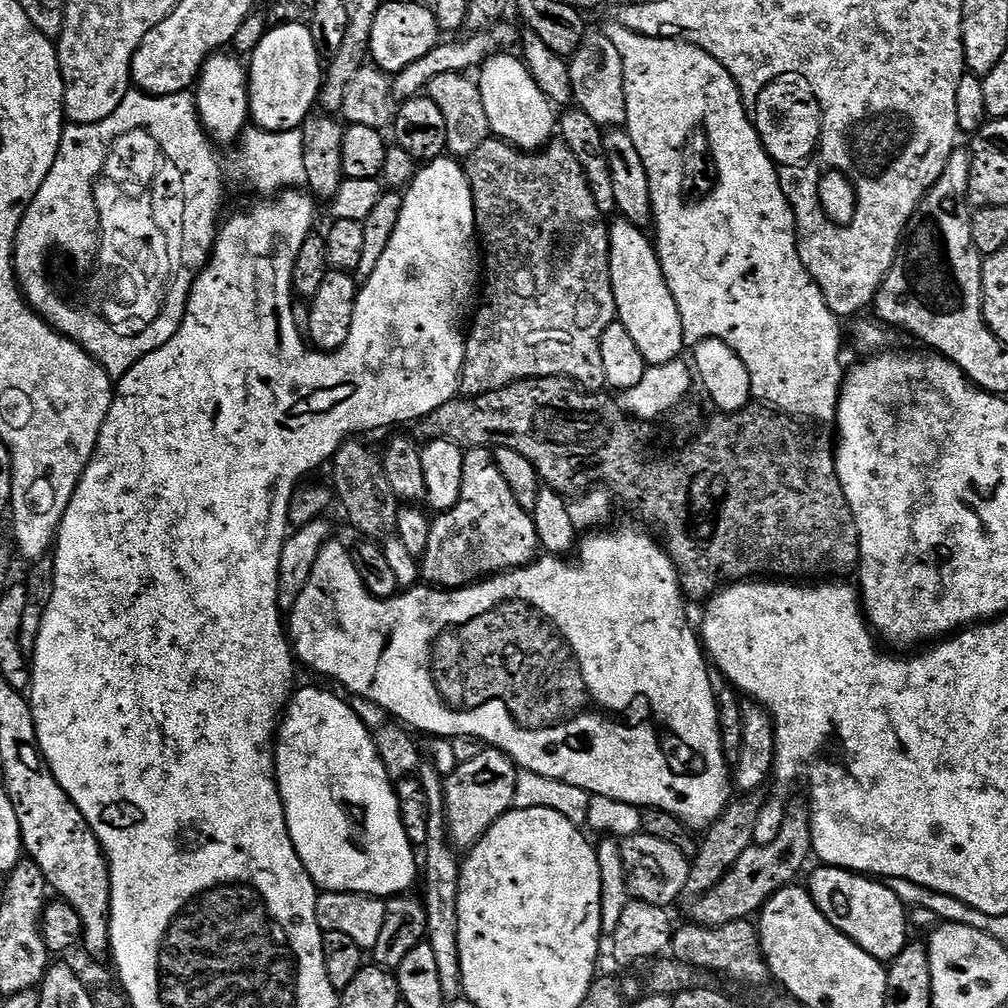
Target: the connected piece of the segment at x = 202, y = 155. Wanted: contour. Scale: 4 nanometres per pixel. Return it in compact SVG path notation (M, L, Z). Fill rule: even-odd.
M130 90L130 91L129 91L129 92L128 92L128 93L127 93L127 94L126 94L126 98L122 98L122 102L121 102L121 103L120 103L120 105L119 105L119 106L118 106L118 110L114 110L114 114L110 114L110 118L106 118L106 119L105 119L105 120L103 120L103 121L102 121L102 122L98 122L98 123L97 123L97 124L74 124L74 123L69 123L69 124L68 124L68 125L67 125L67 127L65 127L65 129L64 129L64 133L63 133L63 134L62 134L62 142L61 142L61 143L60 143L60 149L59 149L59 150L58 150L58 154L57 154L57 155L56 155L56 161L55 161L55 162L54 162L54 166L50 166L50 174L46 174L46 182L42 182L42 186L41 186L41 187L40 187L40 189L39 189L39 190L38 190L38 194L34 194L34 198L33 198L33 199L32 199L32 201L31 201L31 202L30 202L30 206L29 206L29 207L28 207L28 208L27 208L27 209L26 209L26 211L24 211L24 217L23 217L23 218L22 218L22 222L21 222L21 223L20 223L20 225L19 225L19 226L18 226L18 234L17 234L17 235L16 235L16 255L15 255L15 257L14 257L14 263L15 263L15 265L16 265L16 279L17 279L17 281L18 281L18 283L19 283L19 285L20 285L20 290L21 290L21 292L23 292L23 293L24 293L24 299L25 299L25 300L27 300L27 301L28 301L28 303L29 303L29 304L31 304L31 305L32 305L32 307L33 307L33 308L35 308L35 309L36 309L36 311L37 311L37 312L39 312L39 313L40 313L40 315L41 315L41 316L43 316L43 317L44 317L44 319L45 319L45 320L47 320L47 321L48 321L48 323L49 323L49 324L51 324L51 325L52 325L52 327L53 327L53 328L55 328L55 329L56 329L56 331L57 331L57 332L62 332L62 333L64 333L64 335L66 335L66 336L68 336L68 337L70 337L70 338L71 338L71 340L75 340L75 341L76 341L76 343L77 343L77 344L80 344L80 345L81 345L81 346L82 346L82 350L86 350L86 354L90 354L90 358L94 358L94 362L98 362L98 363L99 363L99 364L100 364L100 365L101 365L101 366L102 366L102 370L106 370L106 374L107 374L107 375L108 375L108 376L111 376L111 377L112 377L112 379L113 379L113 381L116 381L116 382L118 382L118 381L119 381L119 380L120 380L120 379L121 379L121 378L122 378L122 377L123 377L123 376L125 376L125 375L126 375L126 373L127 373L127 372L128 372L128 371L129 371L129 370L131 370L131 369L132 369L132 368L133 368L133 366L135 366L135 364L137 364L137 362L139 362L139 361L140 361L140 360L141 360L141 359L142 359L142 358L143 358L143 356L145 356L145 355L146 355L146 354L150 354L150 353L151 353L151 352L153 352L153 351L154 351L154 350L158 350L158 349L159 349L159 348L160 348L160 347L161 347L161 346L163 346L163 344L165 344L165 343L166 343L166 342L170 342L170 338L174 338L174 334L175 334L175 333L176 333L176 331L177 331L177 330L178 330L178 326L179 326L179 325L180 325L180 323L181 323L181 322L182 322L182 318L183 318L183 317L184 317L184 311L185 311L185 310L186 310L186 306L187 306L187 305L188 305L188 295L189 295L189 294L190 294L190 290L191 290L191 289L192 289L192 283L193 283L193 282L194 282L194 281L196 281L196 273L198 273L198 272L203 272L203 270L204 270L204 267L206 267L206 265L207 265L207 264L208 264L208 259L210 259L210 257L212 257L212 248L213 248L213 247L214 247L214 246L215 246L215 244L216 244L216 233L217 233L217 231L218 231L218 229L219 229L219 225L220 225L220 223L221 223L221 220L222 220L222 215L221 215L221 216L220 216L220 207L222 207L222 206L223 206L223 204L224 204L224 168L223 168L223 166L222 166L222 165L220 165L220 156L219 156L219 154L218 154L218 153L216 153L216 151L218 151L218 148L217 148L217 145L216 145L216 144L215 144L215 143L213 143L213 141L212 141L212 140L211 140L211 139L210 139L210 137L209 137L209 135L208 135L208 133L207 133L207 132L205 132L205 130L204 130L204 125L203 125L203 124L201 124L201 122L200 122L200 114L199 114L199 112L197 112L197 111L196 111L196 102L195 102L195 99L193 99L193 97L192 97L192 96L191 96L191 95L189 95L189 93L188 93L188 92L179 92L179 94L178 94L178 95L177 95L177 96L150 96L150 95L148 95L148 93L146 93L146 92L142 92L142 91L139 91L139 90ZM174 166L178 166L178 168L188 168L188 172L192 172L192 196L188 196L188 200L192 200L192 204L188 204L188 210L189 210L189 212L190 212L190 222L189 222L189 223L188 223L188 233L186 233L186 235L184 235L184 248L183 248L183 253L182 253L182 255L183 255L183 261L182 261L182 266L183 266L183 267L184 267L184 269L182 269L182 270L181 270L181 271L180 271L180 273L178 273L178 278L177 278L177 279L176 279L176 283L174 283L174 286L173 286L173 288L172 288L172 290L171 290L171 295L170 295L170 296L169 296L169 297L168 297L168 308L167 308L167 311L165 311L165 312L164 312L164 313L163 313L163 315L162 315L162 316L160 316L160 319L159 319L159 320L156 320L156 324L152 324L152 326L151 326L151 328L148 328L148 333L146 333L146 334L145 334L145 335L144 335L144 336L140 336L140 340L120 340L120 336L112 336L112 332L108 332L108 328L109 328L109 327L110 327L110 326L111 326L111 324L112 324L112 323L113 323L113 321L112 321L112 320L111 320L111 319L109 319L109 317L104 317L104 316L99 316L99 314L98 314L98 313L96 313L96 312L99 312L99 311L97 311L97 309L96 309L96 308L95 308L95 307L92 307L92 306L89 306L89 305L88 305L88 304L75 304L75 303L74 303L74 302L65 302L65 301L64 301L64 300L63 300L63 298L62 298L62 294L58 294L58 290L57 290L57 289L56 289L56 288L55 288L55 287L54 287L54 286L50 286L50 277L48 277L48 275L47 275L47 274L46 274L46 257L47 257L47 256L48 256L48 248L52 248L52 247L54 247L54 246L59 246L59 248L64 248L64 252L72 252L72 256L80 256L80 255L81 255L81 254L83 254L83 253L84 253L84 252L92 252L92 248L93 248L93 247L94 247L94 234L95 234L95 233L96 233L96 231L98 231L98 225L97 225L97 223L96 223L96 219L97 219L97 218L98 218L98 214L103 214L103 215L104 215L104 216L124 216L124 188L160 188L160 184L168 184L168 182L170 182L170 180L164 180L164 178L160 178L160 176L162 176L162 172L174 172Z

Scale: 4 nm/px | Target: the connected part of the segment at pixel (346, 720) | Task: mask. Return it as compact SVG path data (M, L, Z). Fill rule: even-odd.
M304 688L289 699L288 707L282 713L275 737L274 755L276 757L276 784L280 787L280 797L284 799L284 813L288 819L288 833L296 847L298 858L306 866L310 878L317 889L325 892L359 892L361 896L379 896L391 898L407 893L412 883L418 880L418 856L412 853L412 844L408 841L408 832L404 829L404 820L400 817L400 800L396 797L393 781L378 758L378 750L373 733L368 732L360 716L344 700L339 700L332 692L323 692L320 688Z

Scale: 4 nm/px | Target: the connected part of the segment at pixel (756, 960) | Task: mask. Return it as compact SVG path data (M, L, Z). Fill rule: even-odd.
M751 919L723 924L717 928L707 928L705 924L687 922L672 933L670 952L673 957L687 964L705 968L719 976L727 977L736 984L764 986L769 983L768 964L764 961L764 951L760 949L760 934Z

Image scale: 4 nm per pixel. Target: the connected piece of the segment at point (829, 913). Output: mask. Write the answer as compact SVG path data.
M820 866L817 869L812 881L807 881L806 884L808 891L812 893L816 909L875 960L890 962L898 958L898 954L902 954L904 947L910 943L909 913L898 894L894 894L894 890L890 890L887 883L871 876L849 872L846 868Z

